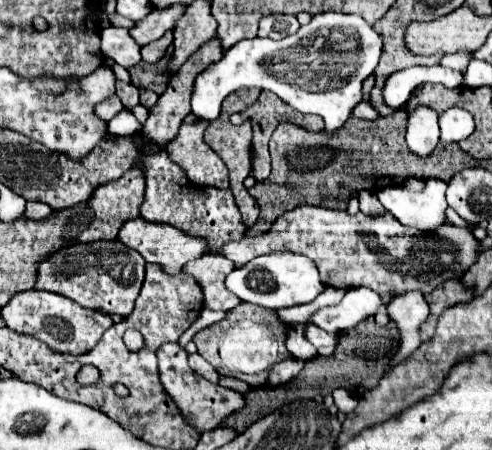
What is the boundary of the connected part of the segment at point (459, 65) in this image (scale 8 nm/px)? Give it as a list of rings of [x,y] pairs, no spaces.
[[[450,54],[450,56],[444,56],[438,64],[440,66],[444,66],[444,68],[452,68],[452,70],[458,70],[458,72],[462,72],[464,68],[466,68],[466,64],[470,62],[470,54]]]

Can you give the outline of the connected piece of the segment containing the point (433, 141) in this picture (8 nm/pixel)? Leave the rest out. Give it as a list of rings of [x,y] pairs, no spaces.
[[[418,106],[418,110],[408,116],[408,148],[416,156],[430,156],[438,146],[438,138],[438,114],[434,114],[434,110],[428,110],[428,106]]]

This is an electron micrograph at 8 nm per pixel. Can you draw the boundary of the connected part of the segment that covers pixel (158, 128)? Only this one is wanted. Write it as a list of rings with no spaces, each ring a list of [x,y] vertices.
[[[212,38],[208,40],[206,44],[202,44],[184,64],[182,68],[170,78],[170,86],[166,88],[166,92],[158,98],[156,106],[150,110],[148,114],[148,120],[144,122],[144,128],[142,128],[142,136],[146,140],[152,140],[156,142],[160,148],[166,146],[166,142],[170,142],[170,138],[174,138],[178,134],[178,128],[184,120],[184,116],[190,112],[190,94],[192,94],[192,84],[194,84],[194,78],[198,74],[198,70],[202,70],[202,66],[208,66],[210,62],[222,58],[222,44],[220,44],[220,38]]]

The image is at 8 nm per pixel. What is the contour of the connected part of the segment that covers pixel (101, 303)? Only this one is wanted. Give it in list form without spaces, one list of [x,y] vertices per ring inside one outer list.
[[[118,240],[72,244],[38,262],[34,288],[62,294],[92,310],[128,316],[134,310],[134,302],[144,282],[144,268],[146,260],[136,250],[130,250]]]

